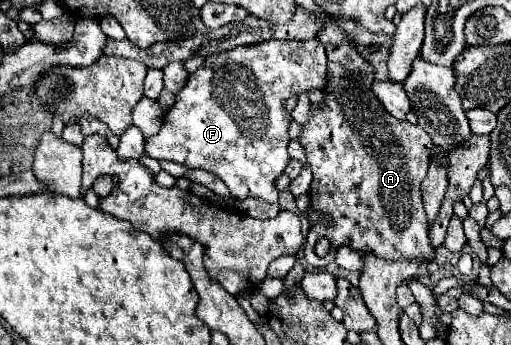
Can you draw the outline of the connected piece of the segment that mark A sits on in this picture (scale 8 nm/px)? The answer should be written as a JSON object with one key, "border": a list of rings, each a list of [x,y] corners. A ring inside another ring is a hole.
{"border":[[[326,22],[326,26],[318,34],[318,40],[326,46],[328,56],[328,86],[324,90],[326,106],[310,110],[310,120],[308,124],[302,126],[302,136],[298,140],[306,150],[308,164],[314,176],[310,186],[310,202],[328,220],[310,228],[304,246],[306,262],[316,268],[324,268],[326,264],[334,262],[340,246],[350,246],[384,260],[432,262],[436,252],[430,246],[428,220],[420,204],[420,184],[430,164],[428,162],[428,150],[432,148],[430,136],[418,124],[410,124],[406,120],[402,122],[392,120],[392,116],[388,116],[384,108],[380,108],[380,102],[376,100],[376,96],[372,96],[370,90],[374,82],[372,68],[368,68],[368,64],[364,64],[364,60],[356,56],[352,42],[348,42],[348,38],[342,34],[340,28]],[[322,236],[330,240],[330,254],[324,258],[314,254],[314,244]]]}

